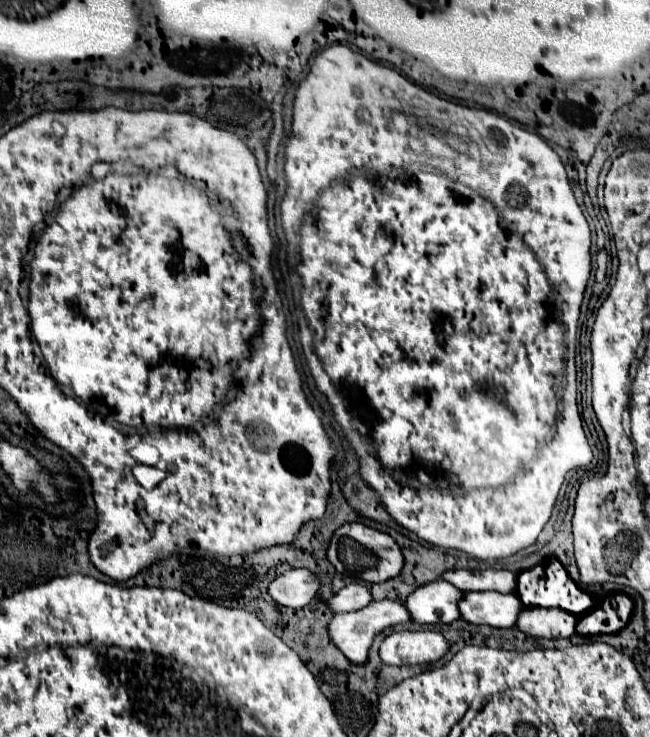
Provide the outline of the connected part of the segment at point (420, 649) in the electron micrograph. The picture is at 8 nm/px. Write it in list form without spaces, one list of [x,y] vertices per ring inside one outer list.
[[[396,631],[388,635],[380,647],[386,665],[426,665],[442,659],[448,641],[438,631]]]

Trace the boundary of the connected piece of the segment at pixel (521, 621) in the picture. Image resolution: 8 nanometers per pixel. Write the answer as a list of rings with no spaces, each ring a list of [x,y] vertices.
[[[522,609],[516,619],[516,627],[532,637],[556,639],[556,637],[572,637],[576,617],[562,609]]]

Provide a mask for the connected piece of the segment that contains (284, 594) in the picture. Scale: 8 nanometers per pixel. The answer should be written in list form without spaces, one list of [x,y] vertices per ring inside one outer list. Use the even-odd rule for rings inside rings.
[[[294,569],[274,579],[268,585],[268,595],[282,607],[300,609],[312,601],[318,589],[320,583],[318,579],[314,579],[314,575],[310,575],[310,571]]]

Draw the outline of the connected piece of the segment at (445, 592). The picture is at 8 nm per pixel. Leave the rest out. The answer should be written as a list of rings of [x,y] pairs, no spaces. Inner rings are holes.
[[[432,581],[418,587],[418,591],[412,591],[404,605],[414,623],[452,623],[460,619],[458,599],[462,599],[462,595],[464,593],[446,581]]]

